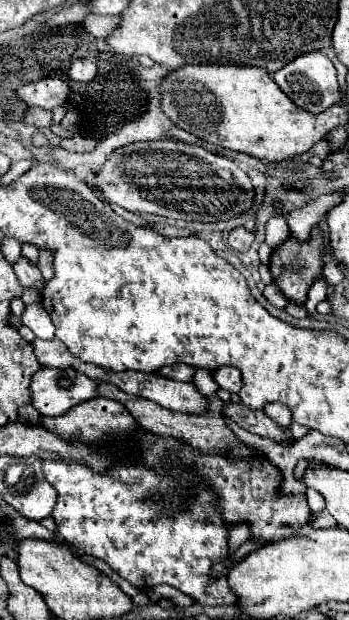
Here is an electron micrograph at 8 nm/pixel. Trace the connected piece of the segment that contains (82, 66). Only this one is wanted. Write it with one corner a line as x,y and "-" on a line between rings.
77,59
71,63
71,69
69,69
69,77
73,81
81,81
81,83
89,83
93,81
97,75
97,65
89,59

